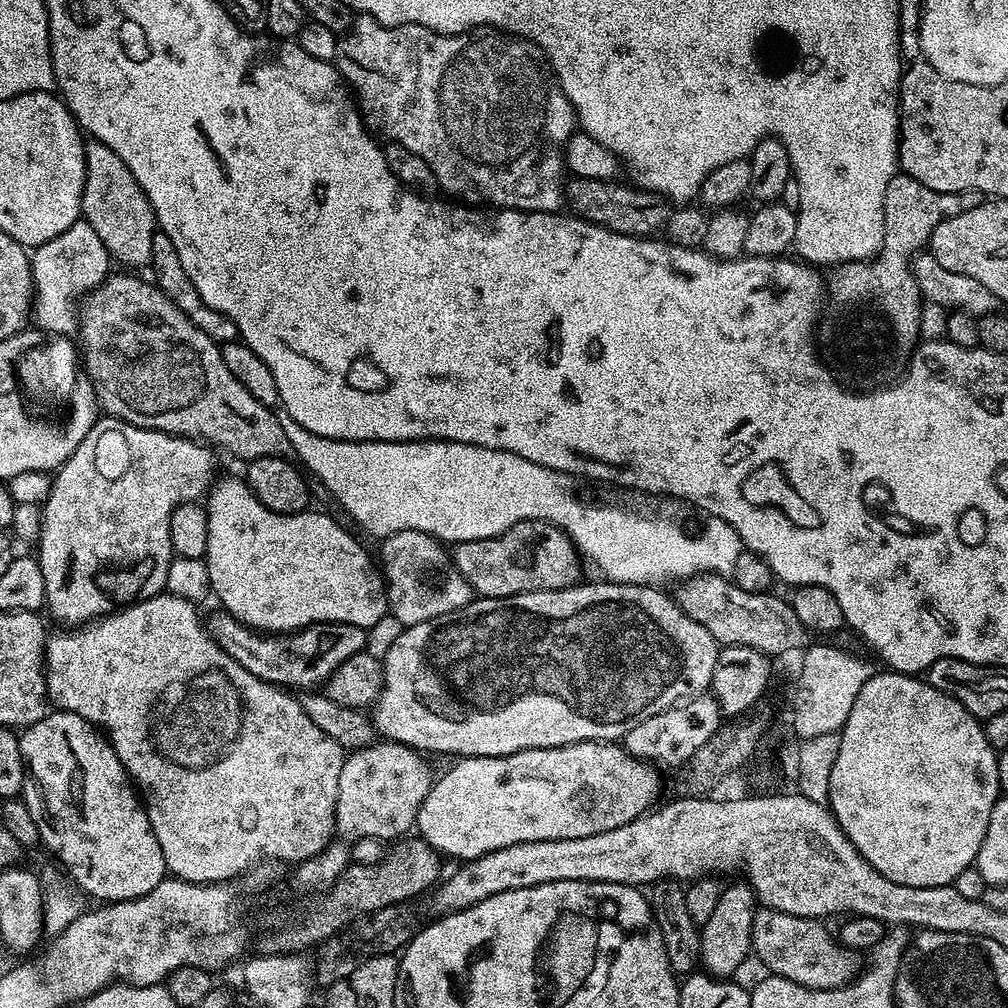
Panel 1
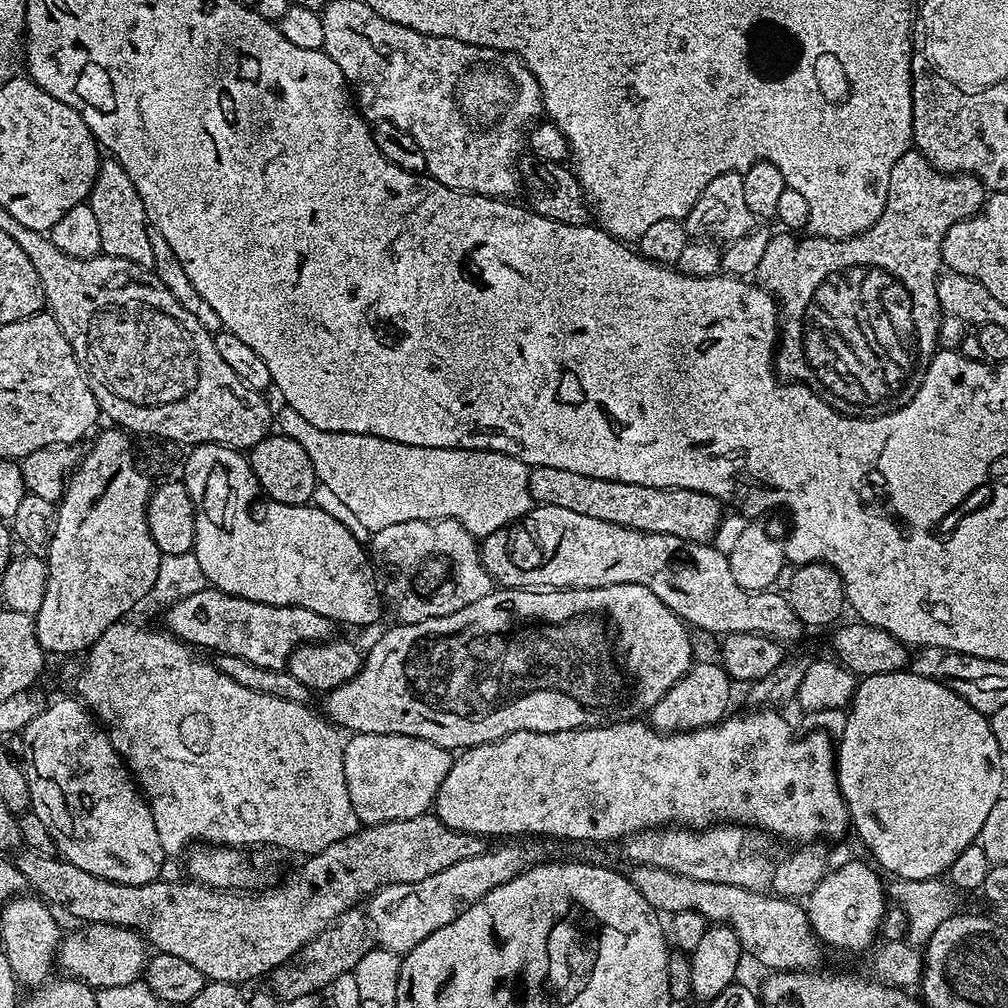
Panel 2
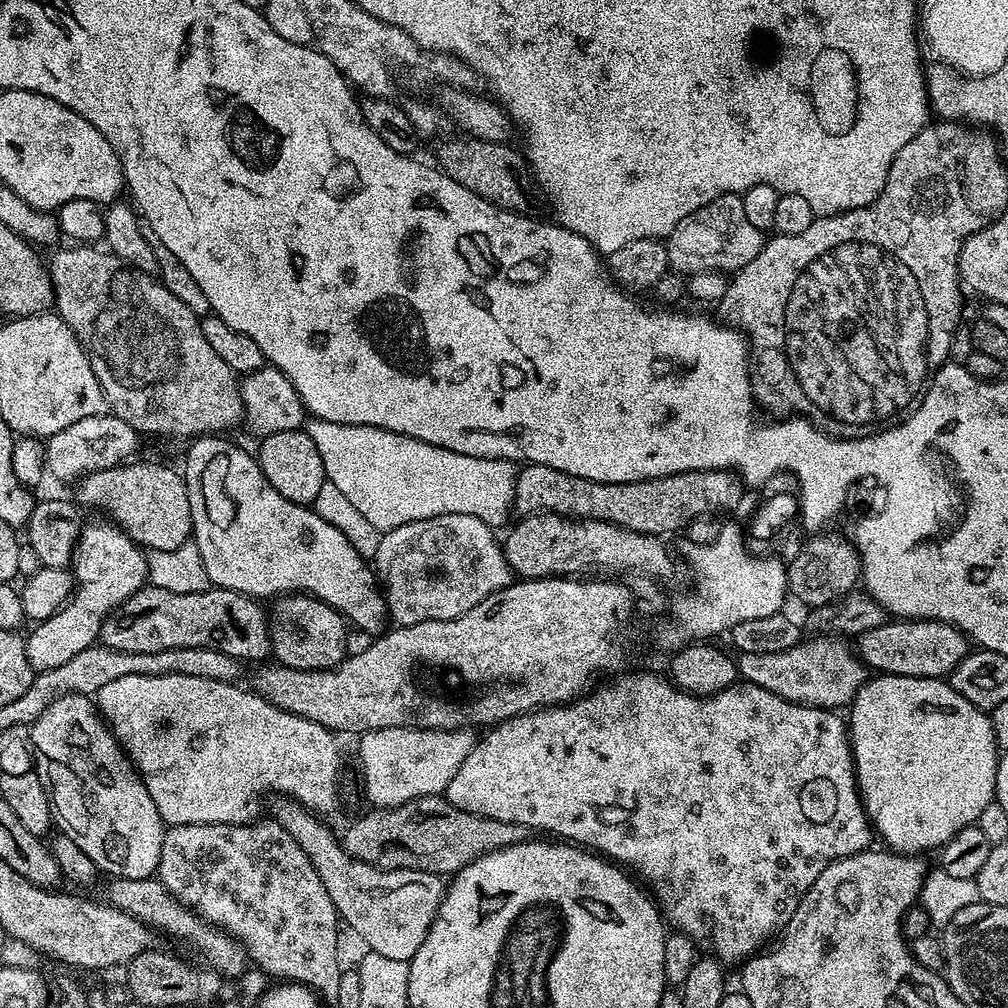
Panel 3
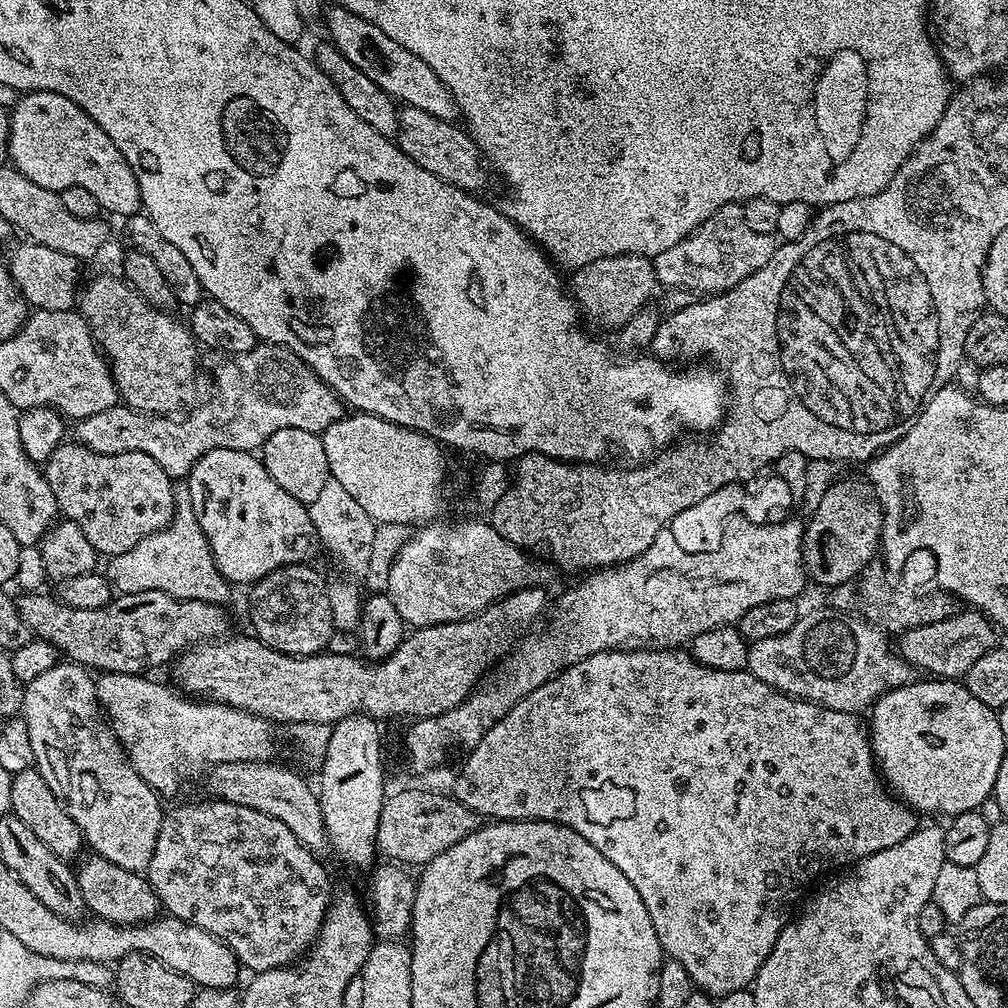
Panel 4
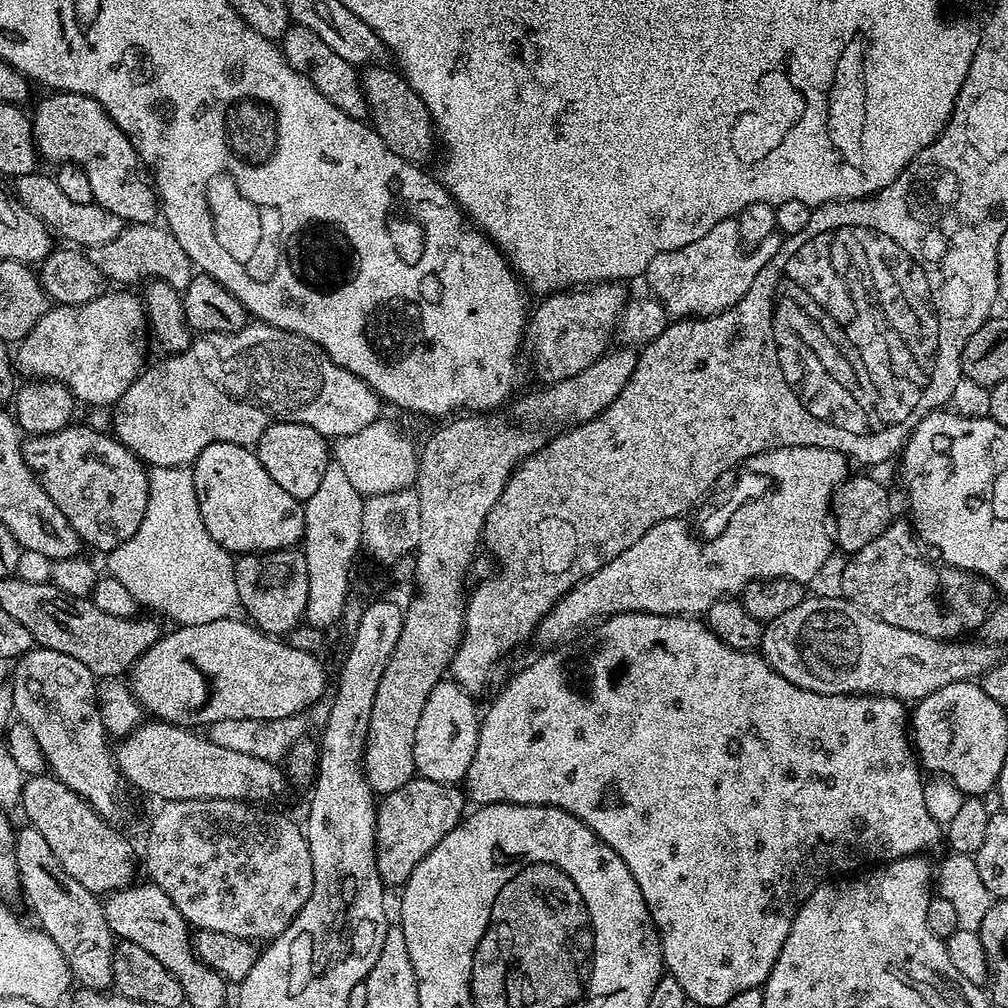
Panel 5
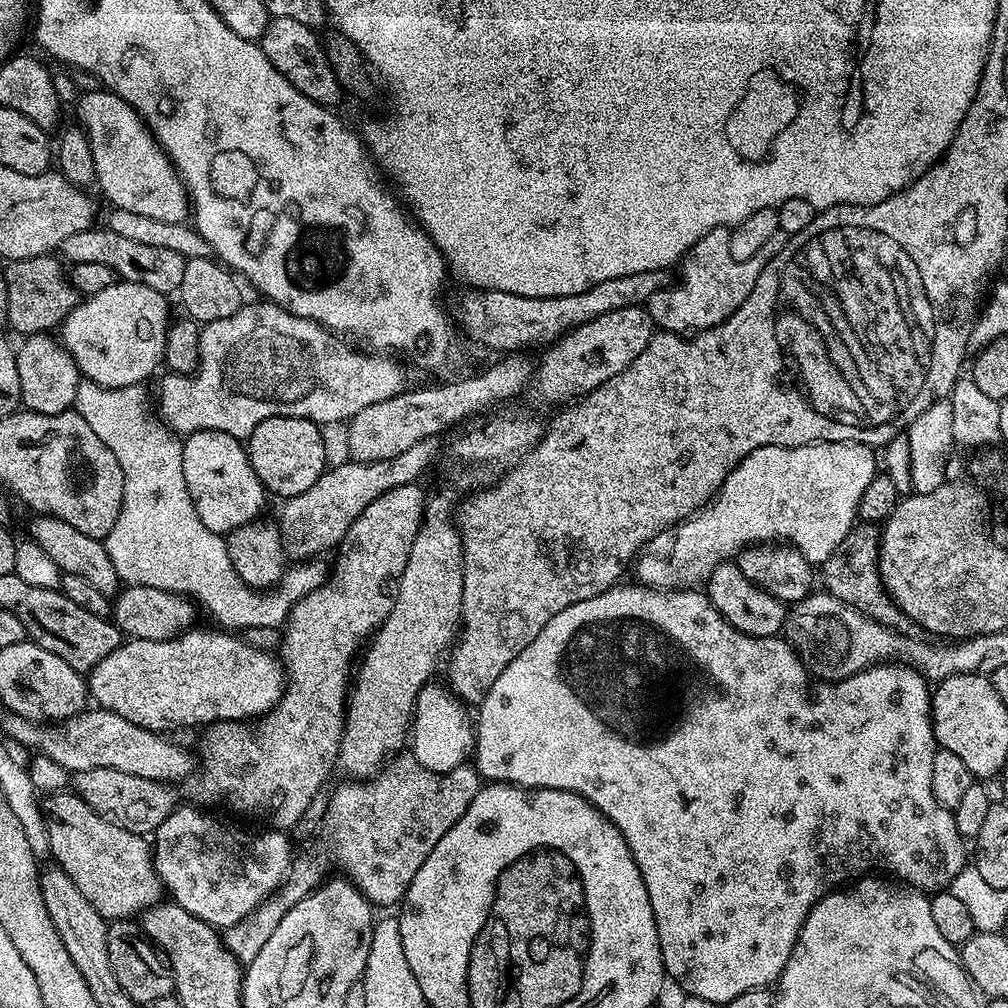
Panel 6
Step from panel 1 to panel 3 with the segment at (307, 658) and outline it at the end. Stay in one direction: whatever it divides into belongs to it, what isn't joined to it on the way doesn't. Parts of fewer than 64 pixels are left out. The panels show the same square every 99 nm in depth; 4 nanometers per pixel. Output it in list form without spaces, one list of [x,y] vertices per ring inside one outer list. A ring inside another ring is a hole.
[[[145,586],[139,588],[126,602],[122,602],[100,624],[98,640],[101,645],[130,654],[154,654],[174,650],[175,647],[208,647],[236,657],[241,662],[269,659],[272,651],[270,616],[259,599],[234,590],[209,586],[204,592],[178,594]]]

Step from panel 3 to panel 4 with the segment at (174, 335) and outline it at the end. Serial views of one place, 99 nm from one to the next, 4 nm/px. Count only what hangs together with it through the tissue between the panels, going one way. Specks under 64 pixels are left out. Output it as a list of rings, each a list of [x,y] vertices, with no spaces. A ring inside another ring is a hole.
[[[96,276],[83,285],[78,296],[78,311],[90,326],[92,337],[112,370],[119,399],[137,412],[149,414],[172,414],[184,400],[184,391],[196,376],[196,348],[198,341],[192,335],[189,325],[175,320],[171,311],[155,308],[129,281],[116,276]]]

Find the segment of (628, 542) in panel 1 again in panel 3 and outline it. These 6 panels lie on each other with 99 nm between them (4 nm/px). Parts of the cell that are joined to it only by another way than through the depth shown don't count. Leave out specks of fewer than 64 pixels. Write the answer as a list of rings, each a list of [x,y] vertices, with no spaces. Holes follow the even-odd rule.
[[[309,419],[306,430],[318,446],[326,480],[338,486],[351,503],[379,530],[438,515],[466,514],[498,526],[513,511],[518,468],[511,460],[458,454],[365,424],[339,424]]]

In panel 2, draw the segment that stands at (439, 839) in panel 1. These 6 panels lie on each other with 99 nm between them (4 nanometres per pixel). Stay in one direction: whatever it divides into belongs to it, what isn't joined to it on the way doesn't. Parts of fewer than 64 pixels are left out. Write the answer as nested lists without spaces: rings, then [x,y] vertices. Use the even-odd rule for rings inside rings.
[[[760,706],[754,712],[744,712],[741,716],[735,716],[735,714],[729,714],[724,717],[723,720],[718,724],[711,724],[708,728],[695,728],[692,732],[658,732],[655,728],[649,726],[643,719],[637,718],[634,720],[623,720],[617,724],[606,724],[602,728],[575,728],[574,730],[562,730],[561,732],[515,732],[510,734],[506,738],[501,740],[495,740],[493,744],[479,744],[473,748],[463,749],[453,759],[452,765],[450,766],[450,774],[446,774],[446,778],[442,782],[442,786],[438,790],[434,801],[434,814],[438,819],[441,820],[446,826],[450,826],[454,830],[459,832],[469,832],[475,836],[482,836],[485,838],[491,838],[491,836],[510,836],[506,838],[524,838],[529,832],[532,836],[556,836],[555,838],[563,838],[566,840],[582,840],[585,842],[591,842],[591,840],[620,840],[623,841],[625,838],[637,833],[647,832],[653,828],[659,828],[661,826],[689,826],[695,828],[707,827],[707,826],[723,826],[726,824],[734,824],[740,826],[749,826],[748,824],[757,824],[764,832],[773,832],[776,836],[781,836],[784,840],[793,840],[794,843],[800,844],[796,846],[808,846],[811,840],[840,840],[847,832],[850,832],[850,821],[848,818],[848,807],[846,802],[842,798],[840,793],[840,783],[836,780],[836,753],[837,749],[834,747],[834,740],[827,736],[824,732],[812,732],[809,736],[796,736],[796,732],[792,729],[792,724],[784,716],[779,716],[778,711],[773,710],[768,706]]]

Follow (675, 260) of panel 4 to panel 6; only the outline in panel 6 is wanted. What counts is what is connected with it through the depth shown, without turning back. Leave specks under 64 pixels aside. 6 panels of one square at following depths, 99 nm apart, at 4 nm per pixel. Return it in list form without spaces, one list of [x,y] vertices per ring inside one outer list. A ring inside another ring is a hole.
[[[727,228],[710,230],[689,250],[687,256],[679,261],[680,281],[669,283],[650,294],[647,302],[648,313],[657,329],[677,334],[699,334],[708,328],[718,326],[742,302],[748,300],[748,295],[754,290],[754,282],[758,282],[758,274],[768,265],[768,260],[774,258],[786,246],[789,236],[778,231],[762,245],[762,250],[753,256],[737,258],[730,254],[730,231]]]

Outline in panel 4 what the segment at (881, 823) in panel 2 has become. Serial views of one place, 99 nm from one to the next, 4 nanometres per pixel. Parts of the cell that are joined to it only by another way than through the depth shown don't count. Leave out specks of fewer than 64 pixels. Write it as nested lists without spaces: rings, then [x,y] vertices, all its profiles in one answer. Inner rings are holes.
[[[943,678],[917,679],[915,682],[902,685],[898,689],[892,689],[878,697],[875,704],[870,708],[871,714],[870,739],[876,767],[881,777],[886,781],[887,787],[909,808],[920,814],[923,814],[923,812],[941,812],[942,815],[946,816],[945,818],[953,818],[964,812],[977,811],[981,802],[993,795],[998,778],[998,766],[1002,766],[1002,758],[1006,754],[1006,741],[1002,738],[1002,729],[998,727],[996,709],[986,706],[986,702],[978,702],[978,698],[974,698],[974,694],[970,694],[970,690],[965,688],[963,683]]]

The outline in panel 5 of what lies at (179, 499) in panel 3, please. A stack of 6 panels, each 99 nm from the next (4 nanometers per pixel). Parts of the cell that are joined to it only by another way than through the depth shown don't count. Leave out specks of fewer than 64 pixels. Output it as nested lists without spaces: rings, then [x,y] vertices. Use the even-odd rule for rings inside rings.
[[[73,422],[67,428],[45,436],[28,436],[22,444],[24,465],[36,474],[38,481],[54,498],[54,506],[66,514],[66,522],[74,526],[81,541],[101,554],[112,552],[122,542],[126,542],[138,530],[146,514],[148,501],[148,472],[140,457],[134,455],[115,435],[93,428],[87,423]]]

